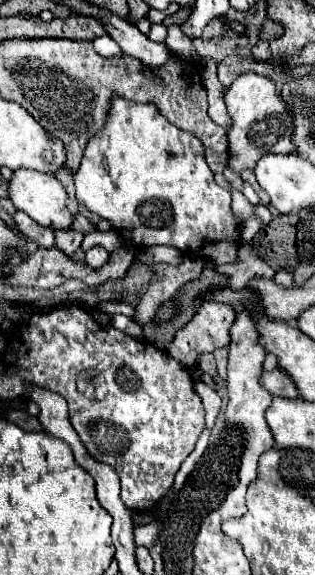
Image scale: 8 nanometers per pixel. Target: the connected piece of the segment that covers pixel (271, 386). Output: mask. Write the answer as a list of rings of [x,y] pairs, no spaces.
[[[274,369],[274,371],[264,373],[260,377],[260,383],[270,395],[278,395],[278,397],[286,397],[286,399],[298,397],[296,385],[290,381],[290,377],[282,369]]]

